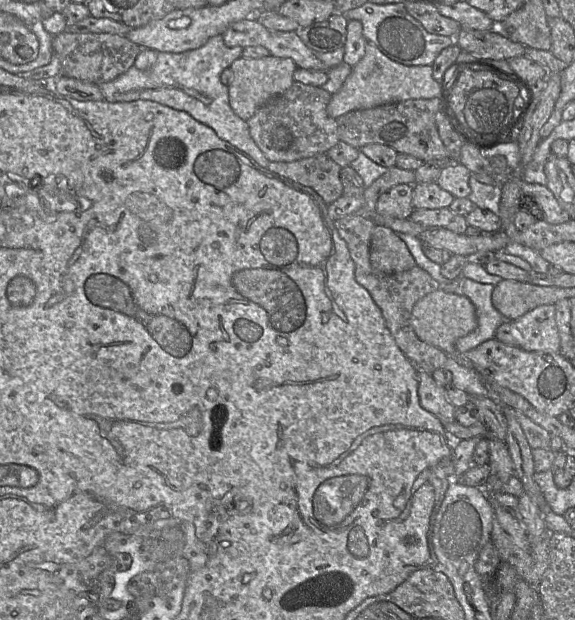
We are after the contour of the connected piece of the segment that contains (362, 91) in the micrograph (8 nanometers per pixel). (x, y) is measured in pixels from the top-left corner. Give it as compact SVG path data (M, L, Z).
M367 41L363 58L352 67L352 72L341 89L332 95L327 105L327 113L336 119L353 110L369 109L410 99L439 97L439 84L433 78L430 65L407 66L397 63Z

